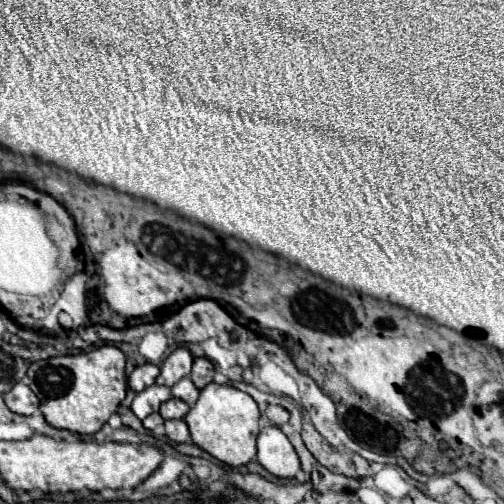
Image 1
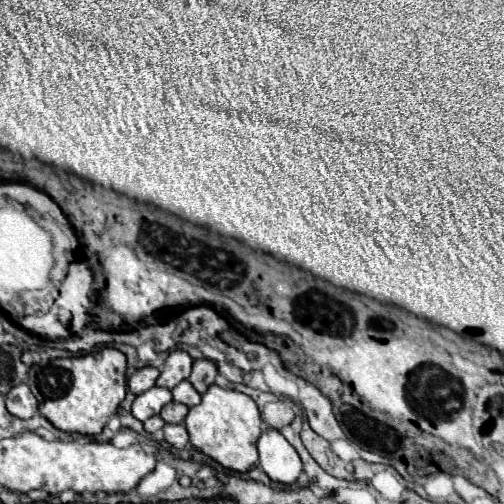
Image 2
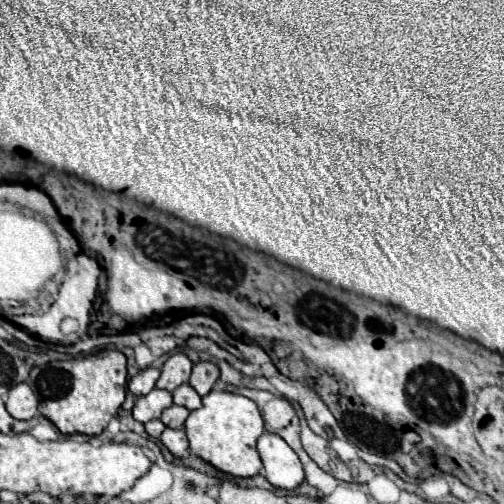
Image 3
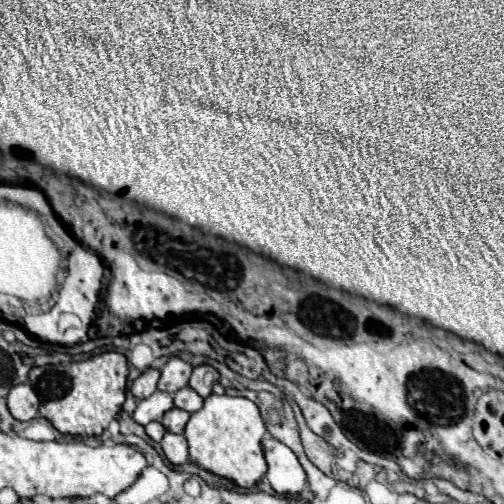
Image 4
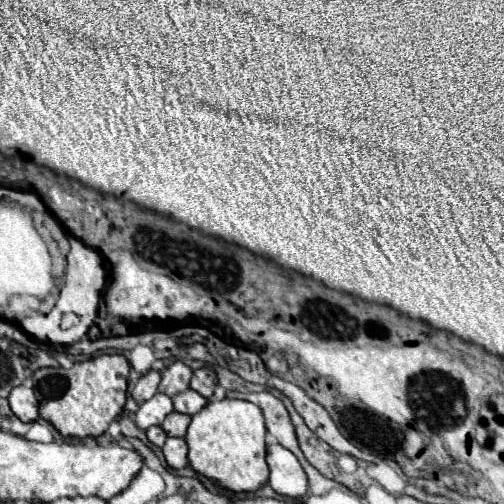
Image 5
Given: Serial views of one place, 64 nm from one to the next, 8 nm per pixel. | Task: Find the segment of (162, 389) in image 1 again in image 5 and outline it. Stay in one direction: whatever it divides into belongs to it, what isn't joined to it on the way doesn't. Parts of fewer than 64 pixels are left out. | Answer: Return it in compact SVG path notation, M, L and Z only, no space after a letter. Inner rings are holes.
M158 392L148 402L140 404L138 412L134 414L134 422L136 422L138 428L148 430L150 426L160 426L170 412L174 412L172 400L168 396L164 396L164 394Z

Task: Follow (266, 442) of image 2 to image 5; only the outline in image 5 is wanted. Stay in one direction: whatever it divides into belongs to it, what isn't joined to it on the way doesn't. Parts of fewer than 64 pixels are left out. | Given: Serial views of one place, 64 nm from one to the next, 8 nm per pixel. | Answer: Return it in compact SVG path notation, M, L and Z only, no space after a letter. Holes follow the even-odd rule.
M268 444L266 462L270 468L270 486L280 496L302 498L308 492L308 478L298 458L280 444Z

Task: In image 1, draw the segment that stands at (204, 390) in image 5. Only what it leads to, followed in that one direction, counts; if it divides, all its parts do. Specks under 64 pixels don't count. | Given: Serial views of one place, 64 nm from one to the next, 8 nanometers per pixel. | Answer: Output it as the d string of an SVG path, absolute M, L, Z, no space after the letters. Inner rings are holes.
M194 358L190 380L196 384L198 390L202 390L202 388L206 388L212 382L214 372L216 372L214 364L208 358Z

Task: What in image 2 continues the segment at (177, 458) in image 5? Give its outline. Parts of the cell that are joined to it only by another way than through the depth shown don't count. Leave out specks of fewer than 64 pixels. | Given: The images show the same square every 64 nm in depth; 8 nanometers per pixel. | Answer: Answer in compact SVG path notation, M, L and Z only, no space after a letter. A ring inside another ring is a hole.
M166 424L164 426L164 440L172 444L178 450L184 450L188 446L188 432L184 424Z

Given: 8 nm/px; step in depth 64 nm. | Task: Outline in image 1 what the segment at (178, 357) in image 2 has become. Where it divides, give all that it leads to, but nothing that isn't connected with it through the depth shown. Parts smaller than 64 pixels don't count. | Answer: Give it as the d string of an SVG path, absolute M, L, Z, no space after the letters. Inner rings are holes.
M186 348L172 350L172 354L162 364L162 370L160 370L160 376L156 378L156 384L172 388L184 376L190 376L192 362L194 362L194 358L192 358L192 354Z

